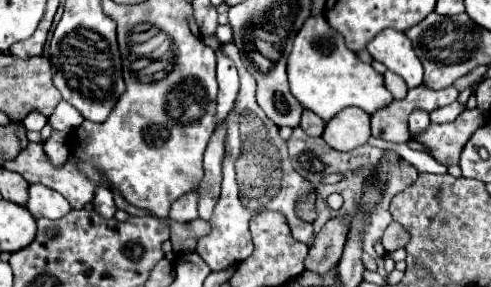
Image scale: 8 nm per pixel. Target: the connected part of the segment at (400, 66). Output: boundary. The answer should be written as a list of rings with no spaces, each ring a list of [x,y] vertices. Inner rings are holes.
[[[384,29],[368,43],[366,49],[376,61],[384,63],[390,71],[398,73],[408,87],[422,85],[422,63],[414,53],[412,41],[408,41],[404,33],[396,29]]]

